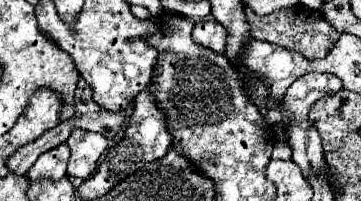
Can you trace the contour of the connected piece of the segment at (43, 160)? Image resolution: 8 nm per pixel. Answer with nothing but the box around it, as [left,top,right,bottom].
[27,143,69,181]

